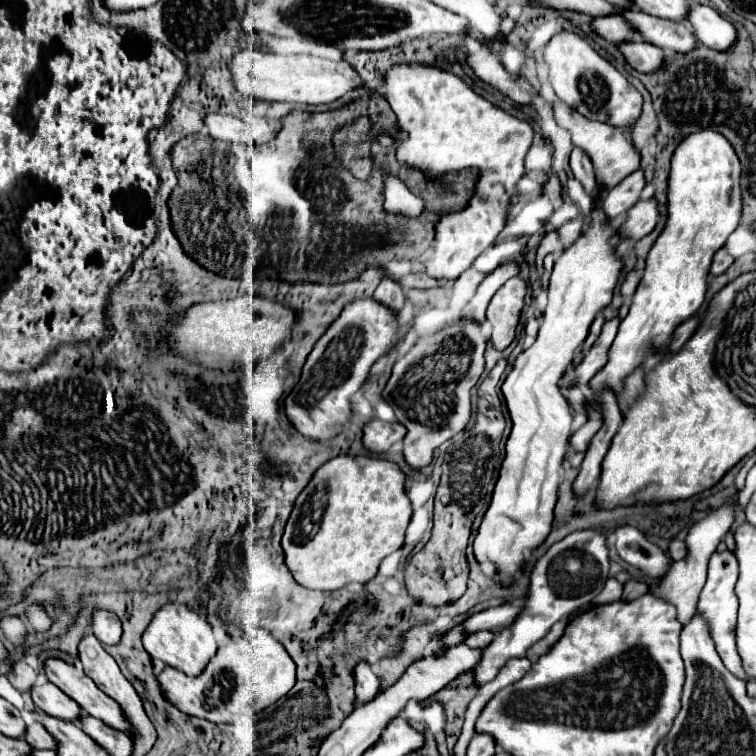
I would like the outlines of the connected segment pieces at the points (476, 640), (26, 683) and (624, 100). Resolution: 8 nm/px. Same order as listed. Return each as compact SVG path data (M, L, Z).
M476 631L476 633L468 635L466 645L472 645L472 649L484 649L484 647L490 645L492 639L494 639L494 633L488 633L488 631Z
M19 660L14 663L8 671L8 679L16 689L28 691L34 683L36 683L37 673L24 660Z
M562 31L554 35L544 49L544 61L548 63L550 83L556 95L568 107L580 111L590 121L620 127L630 133L630 129L642 115L642 95L622 73L618 73L606 59L602 59L590 47L584 35L576 31Z

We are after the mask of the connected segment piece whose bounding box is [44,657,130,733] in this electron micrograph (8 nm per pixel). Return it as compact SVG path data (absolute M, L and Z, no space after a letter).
M58 657L46 659L44 661L44 673L46 673L50 683L60 687L68 697L76 699L78 705L86 713L102 719L104 723L108 723L114 729L120 729L124 733L130 731L130 725L124 719L120 705L116 705L114 699L104 695L96 687L96 683L92 683L90 677L78 665L70 665Z

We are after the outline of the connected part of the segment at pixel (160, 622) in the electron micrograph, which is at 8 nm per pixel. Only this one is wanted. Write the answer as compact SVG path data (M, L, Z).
M166 603L154 613L150 625L142 635L142 643L152 659L162 659L164 663L184 671L186 675L202 673L210 657L214 657L216 653L216 639L210 623L194 613L190 607L180 603Z

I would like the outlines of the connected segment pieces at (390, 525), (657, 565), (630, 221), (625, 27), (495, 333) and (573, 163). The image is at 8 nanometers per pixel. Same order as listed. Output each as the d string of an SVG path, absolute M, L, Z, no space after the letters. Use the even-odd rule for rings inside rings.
M338 455L316 469L312 481L298 495L282 537L286 565L294 579L318 591L336 591L354 581L368 583L376 575L380 561L404 545L406 527L412 517L412 505L404 483L406 475L396 463L366 455Z
M620 525L616 531L618 555L632 567L638 567L650 577L660 577L668 569L668 557L660 547L650 543L644 533L632 525Z
M654 199L640 201L628 211L626 219L618 227L618 235L624 235L630 241L638 241L644 235L648 235L654 229L656 223L658 223L658 205L656 205L656 201Z
M606 15L592 19L592 31L610 43L620 43L632 37L632 27L620 15Z
M512 277L492 297L486 311L486 319L492 325L490 341L494 349L502 351L512 343L514 329L524 305L524 295L526 295L526 281Z
M574 147L572 155L570 155L570 167L572 167L574 177L580 179L586 193L592 193L596 187L596 177L594 177L594 165L592 165L590 157L582 149Z

